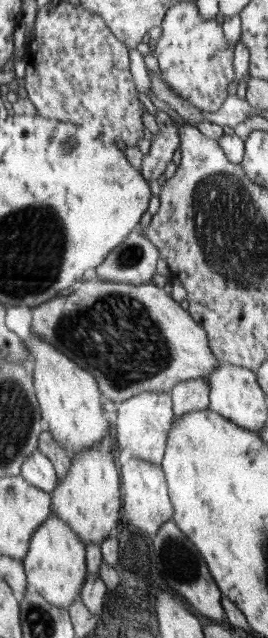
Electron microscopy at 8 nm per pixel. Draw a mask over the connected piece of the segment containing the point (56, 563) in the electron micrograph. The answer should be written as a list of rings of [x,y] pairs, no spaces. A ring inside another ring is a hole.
[[[53,511],[30,538],[23,564],[28,586],[38,590],[46,602],[58,608],[68,608],[76,600],[88,575],[86,545]]]

